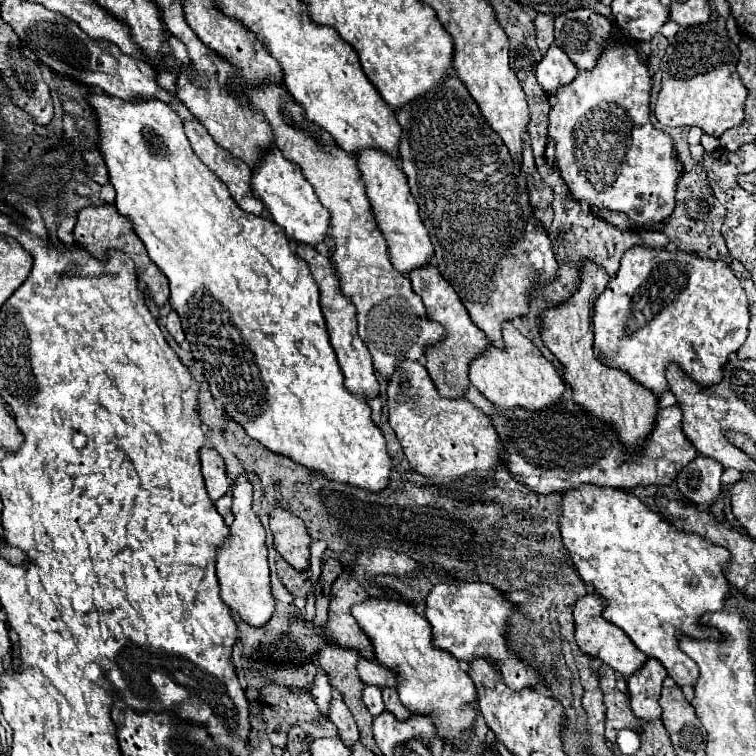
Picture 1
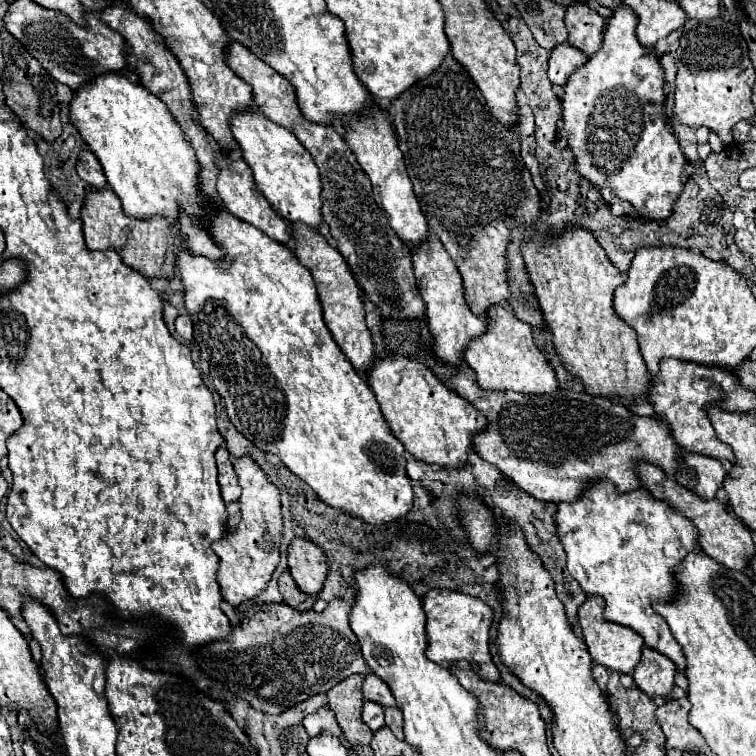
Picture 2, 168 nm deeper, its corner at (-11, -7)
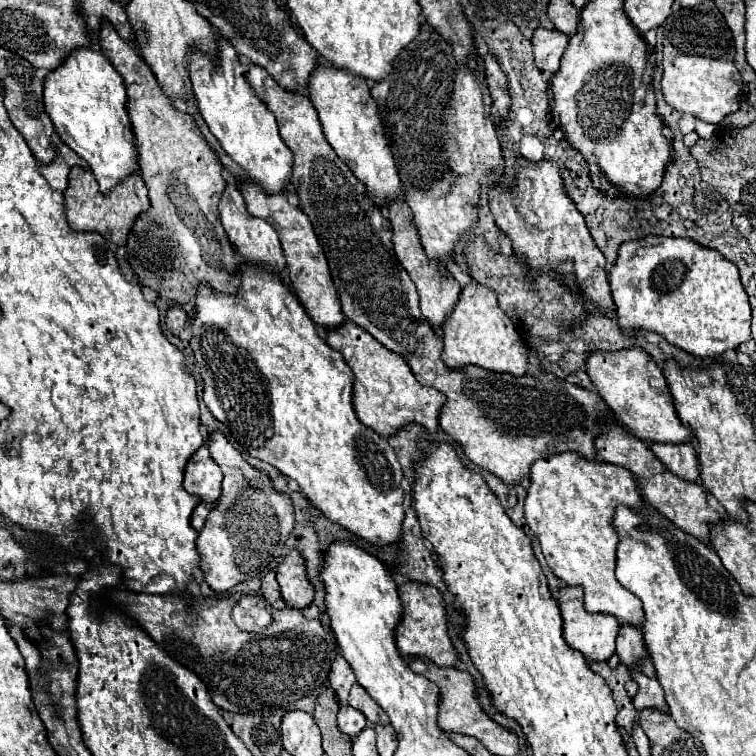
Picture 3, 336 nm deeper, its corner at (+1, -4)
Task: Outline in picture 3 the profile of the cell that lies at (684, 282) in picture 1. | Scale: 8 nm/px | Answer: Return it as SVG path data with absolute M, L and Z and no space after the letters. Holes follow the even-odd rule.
M648 236L636 242L620 244L618 258L608 272L608 280L612 300L616 304L618 324L624 332L634 332L638 328L658 332L672 346L678 346L698 358L720 356L728 348L738 348L750 338L750 304L736 264L726 260L718 250L704 248L690 238Z

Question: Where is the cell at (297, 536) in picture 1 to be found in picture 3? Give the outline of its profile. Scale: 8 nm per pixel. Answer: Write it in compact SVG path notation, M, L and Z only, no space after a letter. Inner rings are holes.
M290 550L288 556L280 562L276 570L276 578L280 584L280 594L290 608L304 610L314 600L314 588L306 578L304 558L298 550Z

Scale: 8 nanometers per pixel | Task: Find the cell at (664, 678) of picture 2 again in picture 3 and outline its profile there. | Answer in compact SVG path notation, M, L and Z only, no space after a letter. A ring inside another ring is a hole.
M620 624L620 634L616 638L616 654L628 668L632 668L634 660L648 656L644 652L644 640L638 628L634 628L632 624Z

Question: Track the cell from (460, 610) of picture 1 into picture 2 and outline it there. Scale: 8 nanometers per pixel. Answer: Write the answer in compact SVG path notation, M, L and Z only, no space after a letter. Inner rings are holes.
M434 589L424 597L426 611L426 633L428 633L428 659L438 665L452 665L460 659L472 663L472 669L490 683L500 683L500 669L494 665L490 655L490 625L494 621L494 609L482 599L470 597L450 589Z

